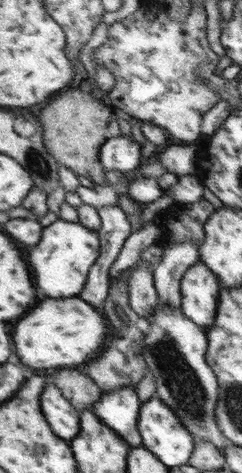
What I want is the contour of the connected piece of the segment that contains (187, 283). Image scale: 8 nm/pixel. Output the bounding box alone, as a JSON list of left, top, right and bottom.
[183,259,222,330]

